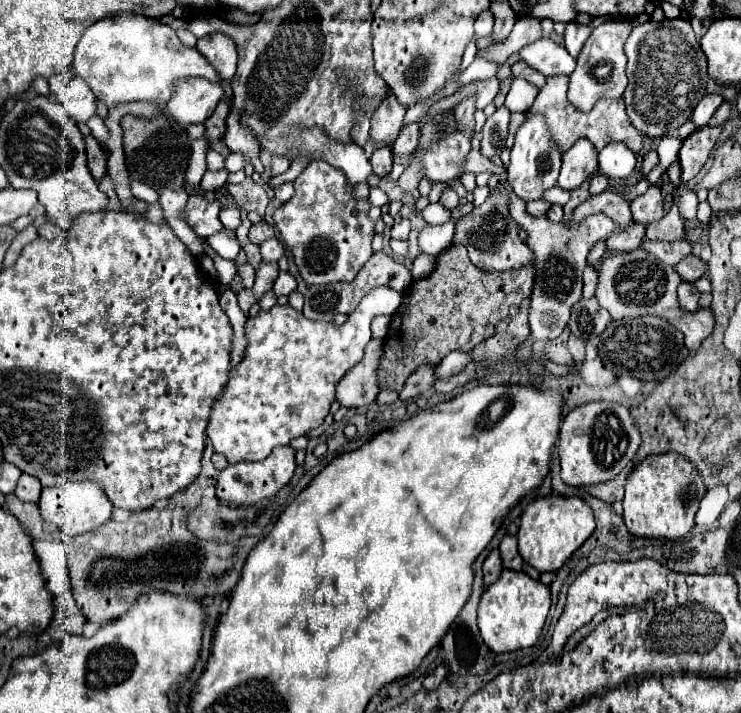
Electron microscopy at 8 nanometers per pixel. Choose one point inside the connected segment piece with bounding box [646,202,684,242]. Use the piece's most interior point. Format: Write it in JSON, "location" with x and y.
{"location":[670,228]}

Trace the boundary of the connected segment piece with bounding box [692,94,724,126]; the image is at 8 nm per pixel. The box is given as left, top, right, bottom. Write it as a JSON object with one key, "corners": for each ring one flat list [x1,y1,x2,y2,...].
{"corners":[[708,94,704,96,702,102,698,102,698,106,694,108,692,112,692,120,698,124,698,126,706,126,708,120,712,118,712,114,716,112,716,108,722,104,722,96,720,94]]}

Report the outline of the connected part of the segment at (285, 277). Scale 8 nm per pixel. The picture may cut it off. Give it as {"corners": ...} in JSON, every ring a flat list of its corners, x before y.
{"corners":[[280,272,278,274,278,278,276,278,276,282,274,282,274,286,272,286,272,292,276,294,276,296,282,296,282,294,290,294,290,292,294,292,296,290,296,280,294,280,294,276,290,276,288,272]]}

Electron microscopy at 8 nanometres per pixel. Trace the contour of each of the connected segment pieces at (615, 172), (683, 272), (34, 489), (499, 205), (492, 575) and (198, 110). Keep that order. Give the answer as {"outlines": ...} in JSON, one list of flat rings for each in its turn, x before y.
{"outlines":[[[612,142,598,152,598,170,608,178,626,178,636,166,636,154,628,146]],[[688,254,686,258,680,260,680,264,674,266,674,270,682,276,682,280,696,282,706,272,706,264,700,258,696,258,694,254]],[[22,474,20,482,16,486,16,496,22,502,38,502,40,490,42,490,42,484,36,478,32,478,30,474]],[[494,192,486,198,482,206,476,206,468,216,458,220,454,242,466,244,472,262,482,270,522,268,524,264,530,264,534,260,534,254,528,248,528,244,520,240,518,228,520,226,516,226,516,220,510,216,508,210,508,194]],[[496,548,486,556,486,560,482,564,482,572,484,572,484,586,490,586,498,580,500,572,502,572,502,560,500,560,500,552]],[[188,78,178,82,166,112,182,124,200,124,212,116,216,104,224,96,220,84,204,78]]]}

